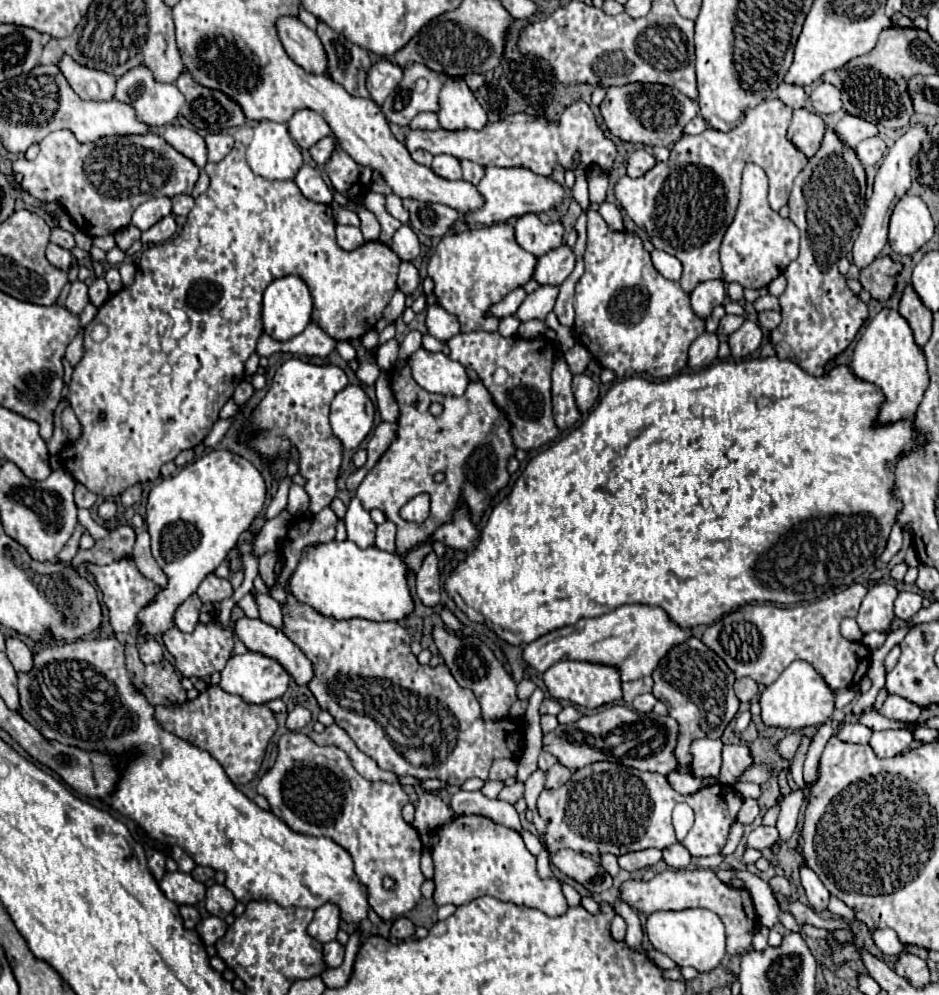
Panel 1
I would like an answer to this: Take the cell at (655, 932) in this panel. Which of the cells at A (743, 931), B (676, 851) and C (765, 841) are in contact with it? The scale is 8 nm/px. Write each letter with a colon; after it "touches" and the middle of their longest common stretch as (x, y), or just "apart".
A: touches (699, 907)
B: apart
C: apart

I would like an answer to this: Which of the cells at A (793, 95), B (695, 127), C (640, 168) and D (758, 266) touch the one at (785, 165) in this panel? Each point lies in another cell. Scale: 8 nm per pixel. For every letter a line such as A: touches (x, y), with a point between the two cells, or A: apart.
A: touches (783, 102)
B: touches (695, 134)
C: touches (643, 174)
D: touches (738, 205)

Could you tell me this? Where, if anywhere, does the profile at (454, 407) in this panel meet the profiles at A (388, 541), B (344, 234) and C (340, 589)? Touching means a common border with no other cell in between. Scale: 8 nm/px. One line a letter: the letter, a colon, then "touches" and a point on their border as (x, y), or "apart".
A: touches (396, 532)
B: apart
C: touches (361, 504)

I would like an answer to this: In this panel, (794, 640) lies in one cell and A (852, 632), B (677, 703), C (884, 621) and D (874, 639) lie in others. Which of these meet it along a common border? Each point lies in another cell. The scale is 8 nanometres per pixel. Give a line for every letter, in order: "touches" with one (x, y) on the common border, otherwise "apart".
A: touches (841, 632)
B: touches (719, 657)
C: touches (861, 601)
D: touches (865, 646)

